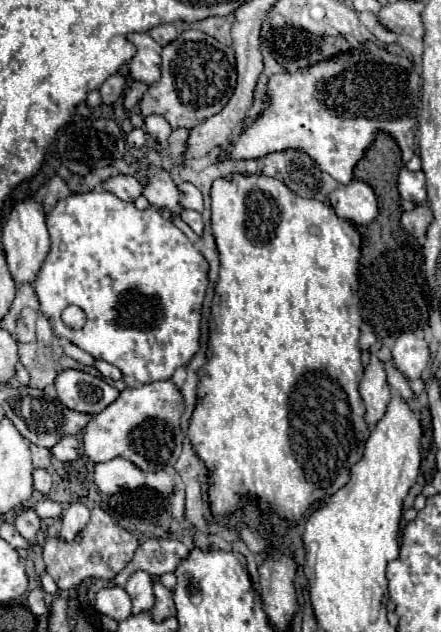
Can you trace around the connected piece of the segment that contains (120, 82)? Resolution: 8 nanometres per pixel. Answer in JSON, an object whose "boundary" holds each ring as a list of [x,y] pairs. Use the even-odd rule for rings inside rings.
{"boundary":[[[113,74],[113,76],[109,76],[107,80],[105,80],[105,84],[99,88],[99,94],[101,94],[101,98],[103,98],[103,102],[105,104],[113,104],[113,102],[117,102],[119,98],[123,98],[123,94],[125,94],[125,88],[127,88],[127,76],[125,74]]]}

